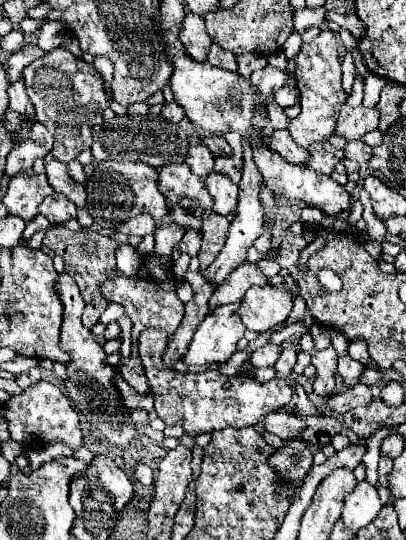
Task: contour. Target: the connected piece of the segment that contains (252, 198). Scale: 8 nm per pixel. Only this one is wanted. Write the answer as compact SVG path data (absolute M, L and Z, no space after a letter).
M242 139L242 145L244 145L244 171L242 171L242 181L240 181L240 195L238 195L238 211L236 211L236 217L230 225L230 231L228 231L228 239L226 239L226 245L224 249L220 251L220 255L216 257L216 261L206 267L204 271L200 271L204 275L204 279L218 287L220 283L226 281L226 277L246 261L246 251L248 247L252 245L252 241L262 233L262 219L264 219L264 211L262 211L262 205L260 205L260 199L258 199L258 191L260 191L260 183L262 183L262 175L258 173L258 169L254 167L254 161L252 161L252 151L250 151L250 143L246 143L246 139Z

